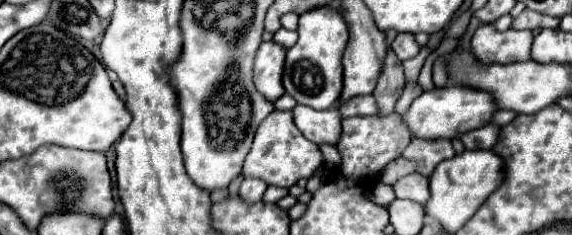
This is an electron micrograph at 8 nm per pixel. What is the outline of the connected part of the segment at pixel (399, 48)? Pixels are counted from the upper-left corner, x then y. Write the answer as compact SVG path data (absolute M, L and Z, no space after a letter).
M398 33L398 37L392 43L392 49L398 55L398 59L404 61L404 59L410 59L410 57L418 55L420 45L416 43L416 39L414 39L412 33Z

